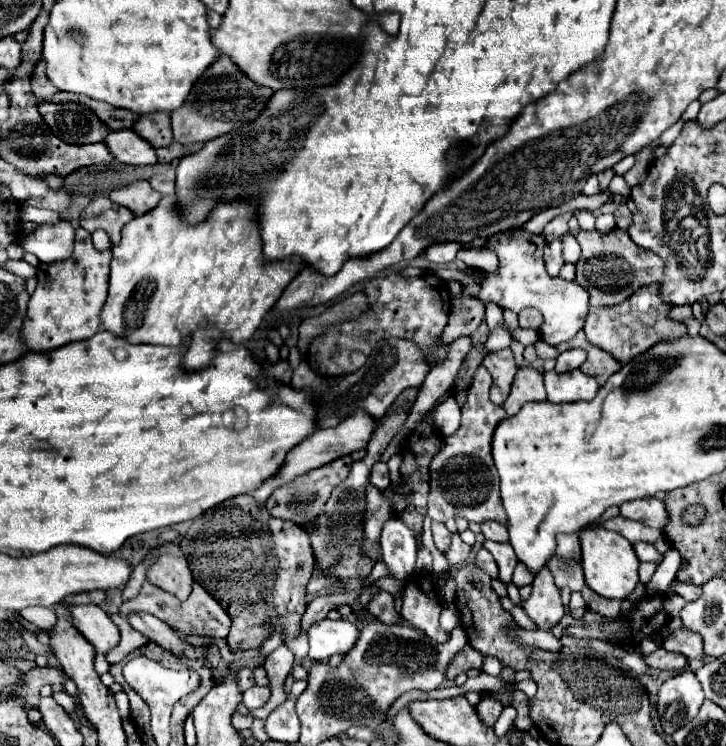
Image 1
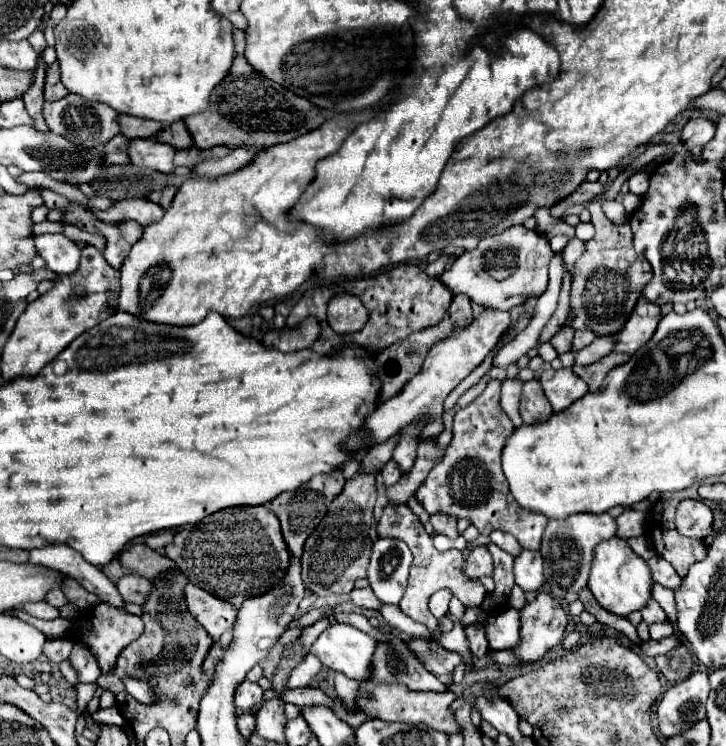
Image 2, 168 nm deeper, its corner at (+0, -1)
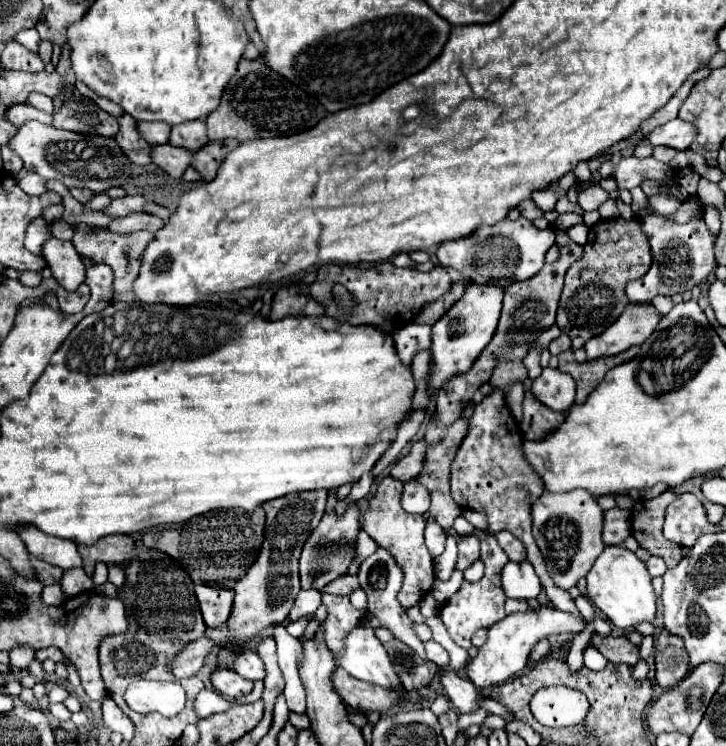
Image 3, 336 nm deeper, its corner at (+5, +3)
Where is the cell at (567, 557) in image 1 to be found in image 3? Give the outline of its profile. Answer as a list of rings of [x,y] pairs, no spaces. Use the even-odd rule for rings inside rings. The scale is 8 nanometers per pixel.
[[[581,489],[569,493],[543,493],[539,501],[535,501],[533,509],[533,537],[537,547],[545,557],[547,571],[557,587],[571,589],[581,577],[587,575],[595,557],[605,549],[601,539],[603,531],[603,509],[589,493]]]

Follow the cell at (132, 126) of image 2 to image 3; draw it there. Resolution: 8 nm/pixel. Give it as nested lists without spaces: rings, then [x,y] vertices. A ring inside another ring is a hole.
[[[137,121],[137,133],[151,145],[167,143],[169,137],[169,125],[159,123],[159,121]]]

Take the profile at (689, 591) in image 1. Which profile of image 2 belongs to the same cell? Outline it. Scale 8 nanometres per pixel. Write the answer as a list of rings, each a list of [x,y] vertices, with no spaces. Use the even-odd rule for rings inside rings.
[[[652,557],[648,561],[648,565],[652,569],[652,575],[654,575],[654,581],[656,583],[660,583],[660,585],[664,585],[668,589],[676,589],[676,585],[680,585],[682,579],[674,571],[674,567],[668,561],[664,561],[662,557]]]

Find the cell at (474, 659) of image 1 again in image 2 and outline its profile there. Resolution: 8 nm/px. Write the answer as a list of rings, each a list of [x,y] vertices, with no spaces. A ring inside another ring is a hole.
[[[408,639],[406,645],[408,649],[412,649],[412,653],[416,653],[416,657],[420,657],[420,661],[424,661],[424,667],[444,685],[452,683],[452,671],[458,663],[462,663],[462,655],[444,649],[436,641],[426,639]]]

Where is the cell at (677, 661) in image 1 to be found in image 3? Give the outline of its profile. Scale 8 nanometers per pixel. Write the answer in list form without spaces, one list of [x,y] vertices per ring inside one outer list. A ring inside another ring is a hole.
[[[667,629],[659,631],[655,641],[655,679],[661,687],[677,685],[689,673],[689,653],[683,645],[683,637],[669,633]]]

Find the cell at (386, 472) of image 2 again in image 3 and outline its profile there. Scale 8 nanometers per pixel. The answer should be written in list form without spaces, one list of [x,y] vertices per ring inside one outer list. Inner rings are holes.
[[[417,439],[411,443],[411,451],[403,457],[399,457],[391,467],[389,467],[389,475],[393,479],[399,479],[403,483],[415,479],[419,475],[419,469],[423,465],[423,453],[427,449],[427,441],[425,439]]]

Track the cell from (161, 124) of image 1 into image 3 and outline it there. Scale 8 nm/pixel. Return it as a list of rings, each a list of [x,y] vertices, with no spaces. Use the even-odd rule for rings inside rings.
[[[187,121],[181,125],[173,125],[171,135],[169,135],[169,143],[173,147],[183,147],[189,151],[203,147],[205,143],[209,143],[203,121]]]

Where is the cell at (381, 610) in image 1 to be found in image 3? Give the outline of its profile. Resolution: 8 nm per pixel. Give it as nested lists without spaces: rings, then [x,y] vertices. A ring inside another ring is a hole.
[[[341,577],[339,581],[333,581],[331,585],[327,585],[327,589],[323,589],[323,593],[333,593],[333,595],[351,595],[355,589],[359,589],[359,581],[357,577]]]

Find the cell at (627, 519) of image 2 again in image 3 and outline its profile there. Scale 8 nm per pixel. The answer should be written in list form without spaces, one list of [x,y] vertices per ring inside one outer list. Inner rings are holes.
[[[619,507],[605,511],[603,527],[605,545],[621,545],[629,535],[631,535],[631,511]]]

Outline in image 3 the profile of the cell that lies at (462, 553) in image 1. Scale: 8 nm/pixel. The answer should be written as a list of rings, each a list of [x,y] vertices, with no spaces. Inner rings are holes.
[[[389,475],[379,483],[375,497],[369,501],[369,509],[363,515],[363,531],[367,531],[369,537],[377,545],[391,549],[395,561],[401,565],[405,579],[403,579],[403,587],[401,587],[397,599],[399,599],[401,607],[407,611],[413,605],[417,605],[425,597],[425,593],[431,591],[435,573],[433,573],[433,557],[423,541],[425,519],[423,519],[423,515],[407,513],[401,507],[401,491],[403,491],[403,483]]]

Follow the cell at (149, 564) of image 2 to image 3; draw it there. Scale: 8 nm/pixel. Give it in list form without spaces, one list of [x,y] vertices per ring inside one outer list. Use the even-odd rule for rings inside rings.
[[[129,535],[103,537],[95,545],[79,549],[79,553],[83,557],[83,569],[89,577],[93,575],[93,569],[95,569],[97,561],[121,565],[121,563],[125,563],[133,557],[133,551],[135,551],[135,541]]]

